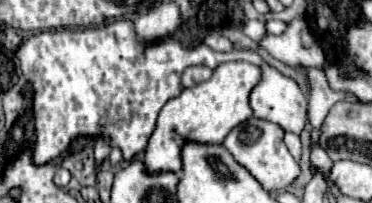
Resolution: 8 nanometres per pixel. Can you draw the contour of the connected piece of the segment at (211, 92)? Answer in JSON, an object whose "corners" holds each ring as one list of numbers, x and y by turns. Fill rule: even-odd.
{"corners":[[226,62,222,66,218,66,212,74,210,80,194,86,194,88,184,88,180,96,168,100,164,104,164,108,160,110,158,114,158,120,156,120,156,130,152,132,146,148,144,148,144,156,142,156,142,162,144,162,144,170,146,174,154,176,154,174,162,174,162,172,180,172,182,170,182,146,186,142,198,142,198,144,222,144,222,138,226,138,226,134,246,122,250,116,252,116,252,110,250,110,250,104,248,104,248,94,250,90,258,84,258,78,260,78,260,70,258,66,250,64,250,62]]}

